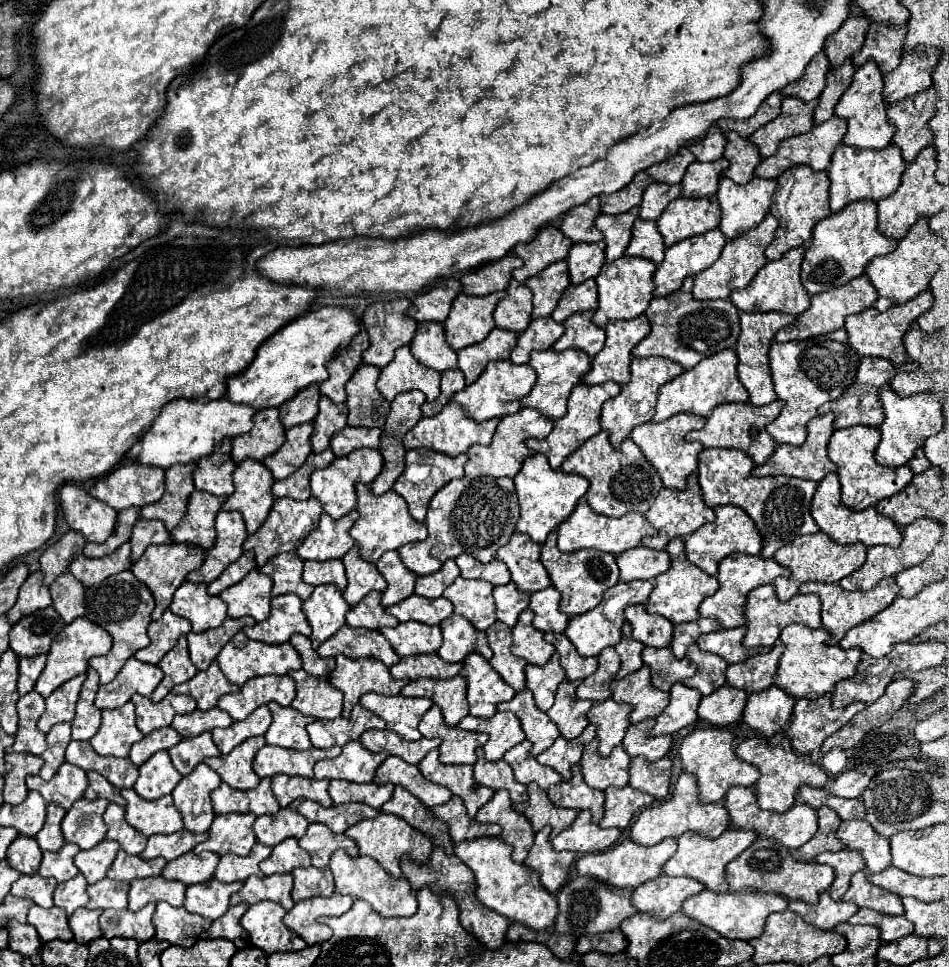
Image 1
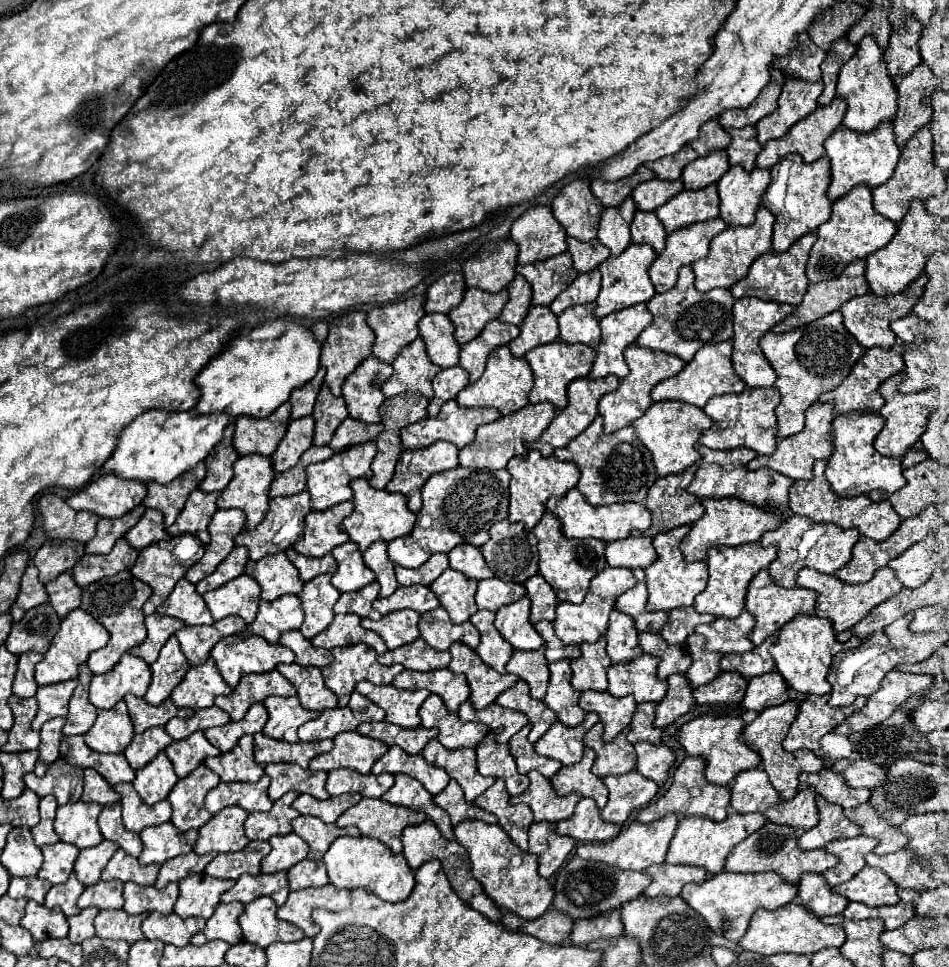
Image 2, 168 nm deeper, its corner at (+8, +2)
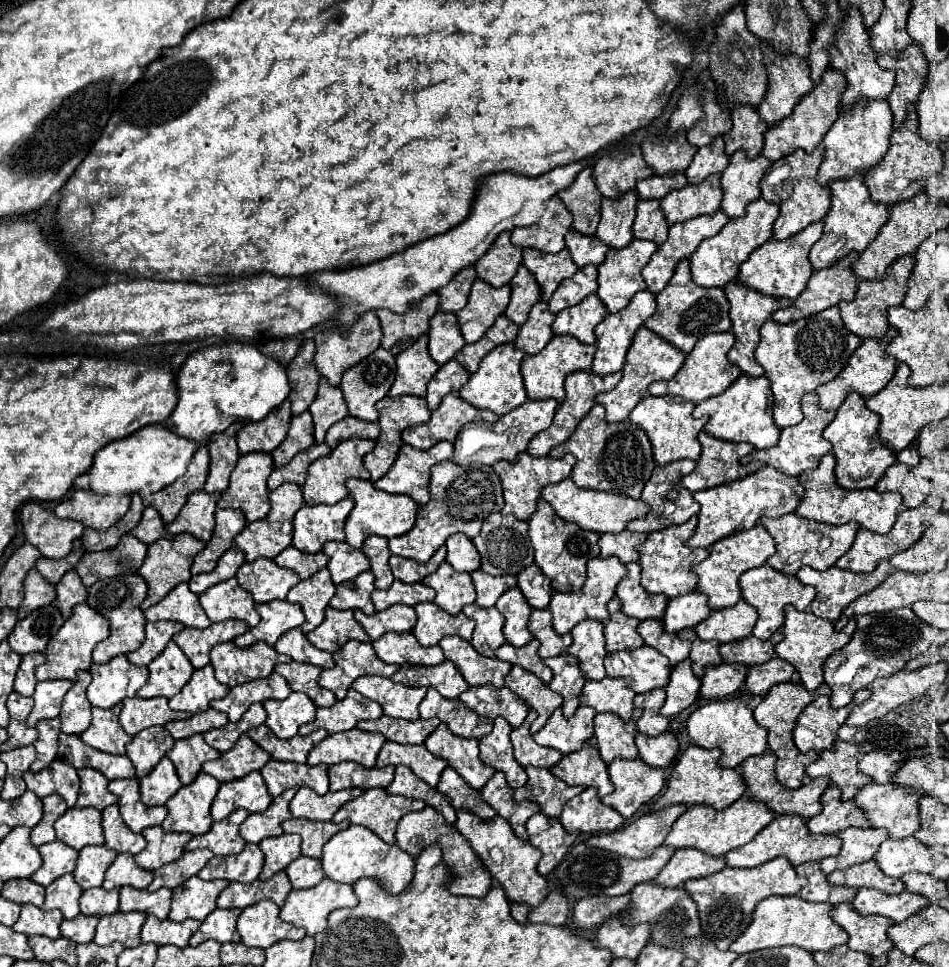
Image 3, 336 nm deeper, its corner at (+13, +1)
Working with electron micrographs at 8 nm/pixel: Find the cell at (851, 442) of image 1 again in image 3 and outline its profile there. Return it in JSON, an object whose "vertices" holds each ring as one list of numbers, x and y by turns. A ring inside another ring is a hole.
{"vertices":[[859,394,847,396,843,406,839,406,835,418,827,424,823,436,833,444,833,456,837,460,835,464,835,478,841,488,847,490,863,490,863,488,875,488,875,484,885,476,887,468,897,462,895,454,879,444,875,440,875,432,879,430,879,416,875,412,869,412,865,406,865,398]]}

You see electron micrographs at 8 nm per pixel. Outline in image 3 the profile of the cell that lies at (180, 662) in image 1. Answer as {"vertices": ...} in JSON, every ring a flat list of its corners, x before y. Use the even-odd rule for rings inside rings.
{"vertices":[[173,640,147,668,151,676,147,684,137,692,139,698,155,698,155,696,173,698,189,682,195,670]]}

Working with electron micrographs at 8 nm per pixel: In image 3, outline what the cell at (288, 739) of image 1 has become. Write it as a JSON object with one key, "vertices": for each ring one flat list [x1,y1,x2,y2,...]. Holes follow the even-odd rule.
{"vertices":[[291,692,285,700,265,700,263,708,267,712,265,724,273,730,273,734,281,740,289,740,297,736,301,724,315,720,315,704,299,692]]}

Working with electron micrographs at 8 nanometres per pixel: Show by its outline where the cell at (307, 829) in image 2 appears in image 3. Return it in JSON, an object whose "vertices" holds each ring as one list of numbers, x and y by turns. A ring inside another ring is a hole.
{"vertices":[[291,818,291,820,283,822,281,826,283,826,285,832,295,832,295,834,301,836,301,840,303,840,303,844,301,844,303,856,321,858,323,844,331,836,335,836,337,832,347,828,349,822,335,824,335,822,315,822,315,820,307,820,307,818]]}

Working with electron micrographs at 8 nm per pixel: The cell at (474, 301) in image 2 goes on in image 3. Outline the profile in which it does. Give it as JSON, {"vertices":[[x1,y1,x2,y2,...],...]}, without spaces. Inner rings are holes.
{"vertices":[[483,280,473,282,467,306,455,314,467,344,477,342,503,314,509,304,509,290,511,286,493,288]]}

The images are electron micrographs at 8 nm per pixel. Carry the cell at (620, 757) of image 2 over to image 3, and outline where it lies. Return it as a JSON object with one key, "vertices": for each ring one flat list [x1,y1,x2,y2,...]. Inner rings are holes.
{"vertices":[[633,710,629,722,619,720,615,714,597,714,595,716,595,738,599,744,599,752,605,764,613,760,635,760,635,722,639,718,639,710]]}

